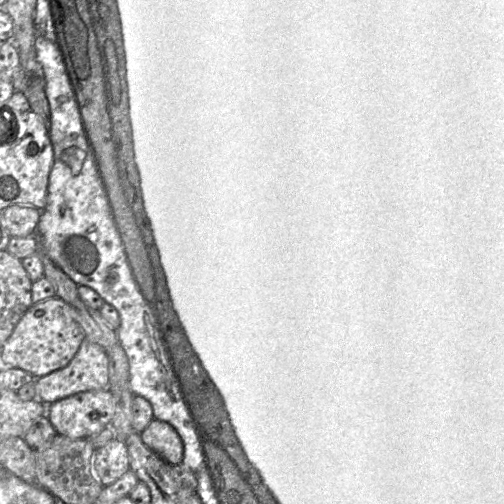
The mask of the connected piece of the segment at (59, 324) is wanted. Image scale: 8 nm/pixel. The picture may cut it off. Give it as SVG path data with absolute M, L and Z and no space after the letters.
M56 296L33 304L24 313L11 336L1 347L1 359L6 368L22 369L37 379L68 365L84 339L85 333L75 319L74 307Z

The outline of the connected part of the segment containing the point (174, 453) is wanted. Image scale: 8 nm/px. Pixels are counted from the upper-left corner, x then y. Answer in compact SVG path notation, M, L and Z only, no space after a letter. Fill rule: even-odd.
M152 419L140 433L143 443L170 464L180 464L183 443L176 430L167 422Z

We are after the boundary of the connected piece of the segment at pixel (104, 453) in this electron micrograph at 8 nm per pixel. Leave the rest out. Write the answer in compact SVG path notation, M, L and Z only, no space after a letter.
M114 438L95 449L92 470L102 486L112 484L129 470L129 457L124 440Z

